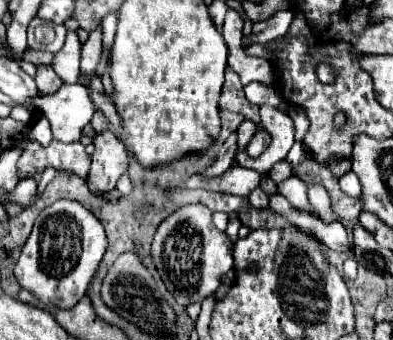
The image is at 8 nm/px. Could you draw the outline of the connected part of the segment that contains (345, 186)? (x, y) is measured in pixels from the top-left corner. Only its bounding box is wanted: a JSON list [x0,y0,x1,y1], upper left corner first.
[339,173,361,197]

